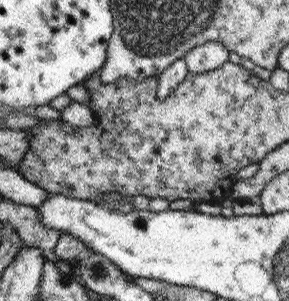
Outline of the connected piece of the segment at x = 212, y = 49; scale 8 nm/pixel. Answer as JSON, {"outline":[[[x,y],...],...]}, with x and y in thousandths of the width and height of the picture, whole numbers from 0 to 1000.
{"outline":[[[716,136],[640,176],[637,196],[654,243],[696,246],[758,226],[789,203],[792,169],[751,136]]]}

